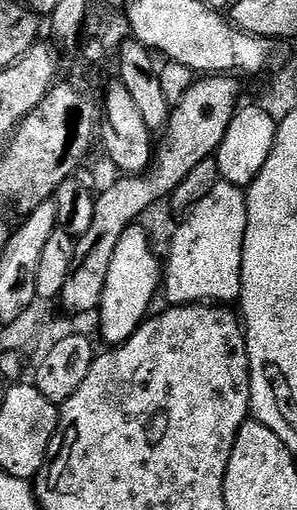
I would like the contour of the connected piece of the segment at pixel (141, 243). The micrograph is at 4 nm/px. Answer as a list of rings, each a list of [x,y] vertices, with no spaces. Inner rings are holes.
[[[130,226],[123,230],[123,238],[119,238],[119,246],[115,246],[115,254],[111,257],[111,270],[107,270],[107,286],[103,286],[99,307],[101,314],[101,336],[106,345],[121,344],[140,324],[144,324],[150,315],[149,307],[153,299],[159,296],[163,284],[163,264],[158,253],[149,243],[149,238],[140,226]]]

